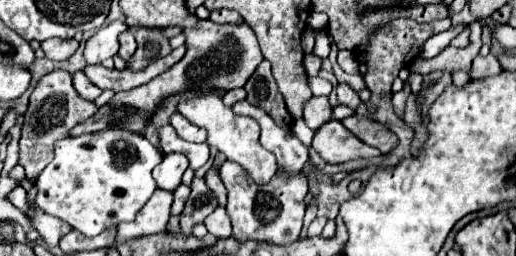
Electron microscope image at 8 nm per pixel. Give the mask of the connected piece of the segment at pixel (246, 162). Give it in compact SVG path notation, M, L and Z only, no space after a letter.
M208 94L208 96L202 96L202 98L190 100L190 102L182 102L182 104L178 104L178 110L192 124L196 124L200 128L206 128L208 144L212 148L216 148L218 152L222 152L226 156L226 160L238 162L256 184L266 184L268 180L272 180L272 176L278 170L276 168L276 158L272 156L272 152L268 152L260 146L260 142L258 142L260 126L258 126L256 120L252 120L248 116L234 114L228 106L222 104L222 98L218 94Z

